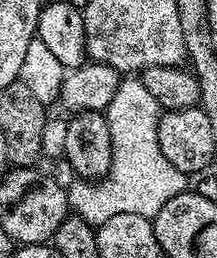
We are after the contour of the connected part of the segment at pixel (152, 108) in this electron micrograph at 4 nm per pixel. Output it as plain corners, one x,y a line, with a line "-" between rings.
128,76
121,81
106,111
112,141
110,168
99,180
76,180
73,186
67,187
71,213
94,227
106,224
110,216
122,216
122,212
134,212
134,216
153,219
158,212
162,212
166,200
174,200
174,196
189,189
189,175
178,172
178,168
162,156
162,148
158,148
161,113
158,100
146,92
146,84
142,84
139,77

